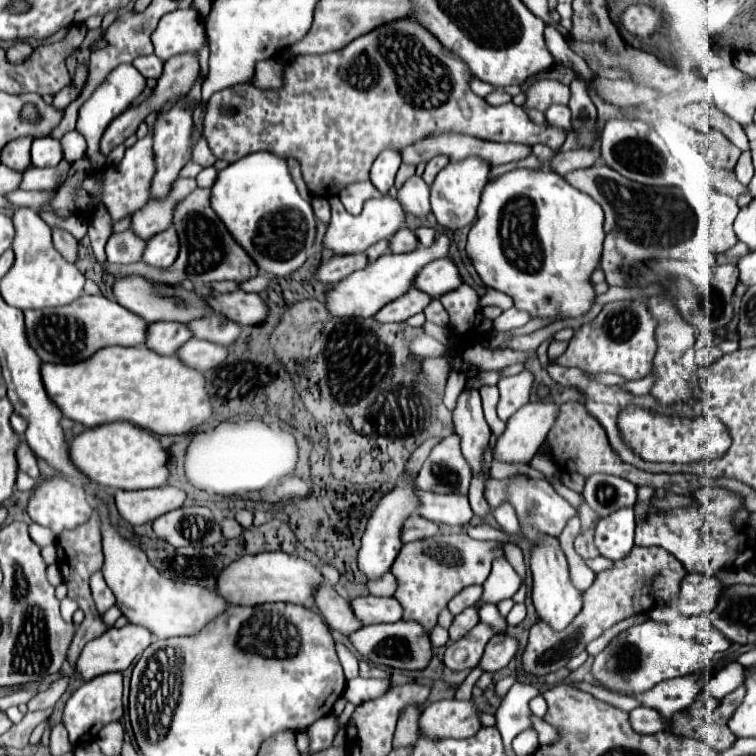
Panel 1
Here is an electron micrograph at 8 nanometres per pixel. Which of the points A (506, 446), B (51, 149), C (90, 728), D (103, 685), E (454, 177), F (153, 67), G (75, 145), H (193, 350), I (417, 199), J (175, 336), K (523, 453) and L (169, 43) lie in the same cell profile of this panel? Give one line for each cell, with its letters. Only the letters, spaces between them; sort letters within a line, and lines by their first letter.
A K
B
C D
E
F
G
H
I
J
L

